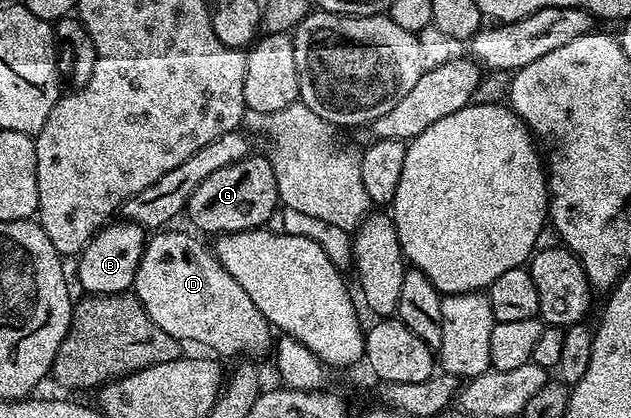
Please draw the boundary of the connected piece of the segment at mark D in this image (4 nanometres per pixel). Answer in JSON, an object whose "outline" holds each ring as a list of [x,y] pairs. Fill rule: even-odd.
{"outline":[[[160,230],[156,236],[144,245],[142,262],[138,262],[136,271],[136,282],[134,285],[134,296],[145,308],[149,318],[157,323],[168,335],[179,342],[193,340],[196,344],[205,344],[224,356],[240,356],[245,352],[245,357],[256,358],[264,351],[271,349],[274,344],[274,332],[270,327],[268,319],[250,302],[250,294],[234,282],[234,278],[218,262],[215,251],[203,244],[199,235],[188,232],[168,232],[172,230]]]}

